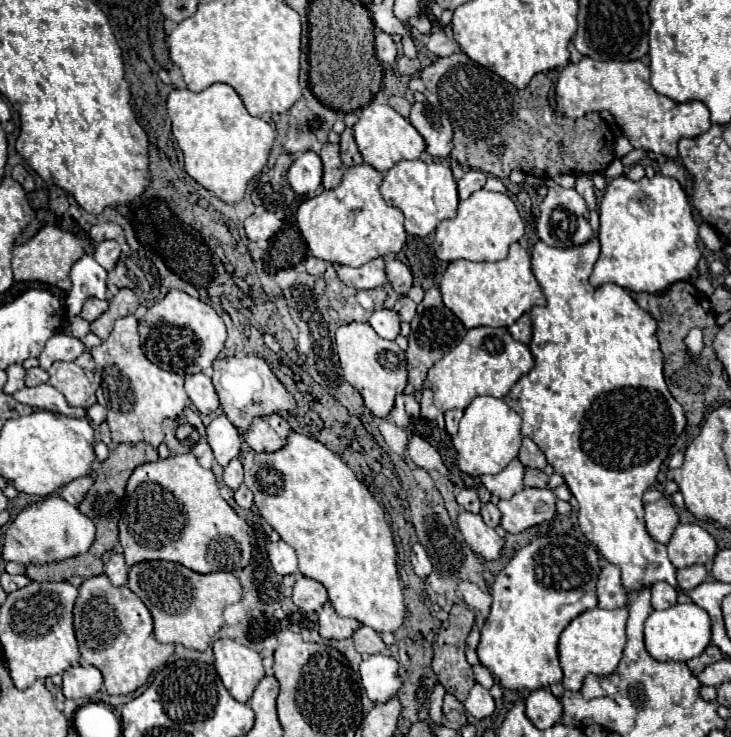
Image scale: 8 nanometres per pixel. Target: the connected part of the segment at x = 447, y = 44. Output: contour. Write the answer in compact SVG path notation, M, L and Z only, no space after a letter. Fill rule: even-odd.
M434 30L430 34L430 40L426 44L426 48L434 54L434 56L450 56L456 48L456 42L452 38L448 38L444 34L444 30Z

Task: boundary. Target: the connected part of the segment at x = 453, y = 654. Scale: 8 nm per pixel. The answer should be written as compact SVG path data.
M464 604L454 606L450 616L448 616L448 620L442 622L442 626L438 630L438 636L436 636L436 642L434 642L432 670L438 676L438 682L446 688L446 692L456 696L460 702L466 700L470 688L476 684L474 682L474 674L472 674L472 666L466 662L466 656L464 656L466 638L468 638L470 630L472 630L472 624L474 624L474 614Z

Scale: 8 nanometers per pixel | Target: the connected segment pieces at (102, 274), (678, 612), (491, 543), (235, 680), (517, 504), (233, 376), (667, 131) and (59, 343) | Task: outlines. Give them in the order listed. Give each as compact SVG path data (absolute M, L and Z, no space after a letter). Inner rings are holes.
M84 254L70 270L72 290L66 298L66 310L80 314L88 298L106 298L106 270L88 254Z
M694 602L674 604L668 610L654 610L644 624L644 642L646 642L646 650L650 652L650 656L658 662L666 662L666 660L686 662L690 658L696 658L710 644L708 612L704 612Z
M460 512L458 514L458 530L462 532L466 544L484 560L496 560L502 550L502 536L496 534L490 526L484 524L480 514Z
M218 638L212 648L214 666L222 684L238 702L248 702L256 684L264 678L260 654L230 638Z
M524 488L510 500L500 500L498 508L502 512L500 526L510 534L518 534L552 520L556 516L556 496L548 488Z
M236 354L232 358L214 360L212 384L214 384L214 390L218 394L224 414L238 430L248 430L252 418L256 418L256 416L266 416L266 414L274 414L274 412L290 414L292 410L296 410L294 398L288 394L288 390L282 386L282 382L274 376L270 366L266 364L266 360L256 358L256 356Z
M584 56L578 64L568 64L556 84L556 104L560 112L564 112L570 118L580 118L586 112L602 112L608 110L616 118L618 126L624 130L626 138L634 148L644 148L654 154L664 154L666 158L676 158L678 156L678 140L680 138L696 138L710 128L710 112L708 108L698 102L698 100L688 100L688 102L674 102L672 98L666 98L658 94L650 86L650 68L642 60L632 60L632 62L618 62L618 60L592 60L590 56Z
M56 334L52 336L52 340L48 340L44 352L40 354L40 368L48 370L52 366L52 362L56 360L76 360L82 352L84 352L84 344L68 334Z

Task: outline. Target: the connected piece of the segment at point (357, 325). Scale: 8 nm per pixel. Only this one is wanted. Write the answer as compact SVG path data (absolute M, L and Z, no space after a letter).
M350 322L336 330L336 352L344 378L362 394L366 408L374 416L388 416L396 394L406 386L406 356L398 344L380 338L368 322Z

